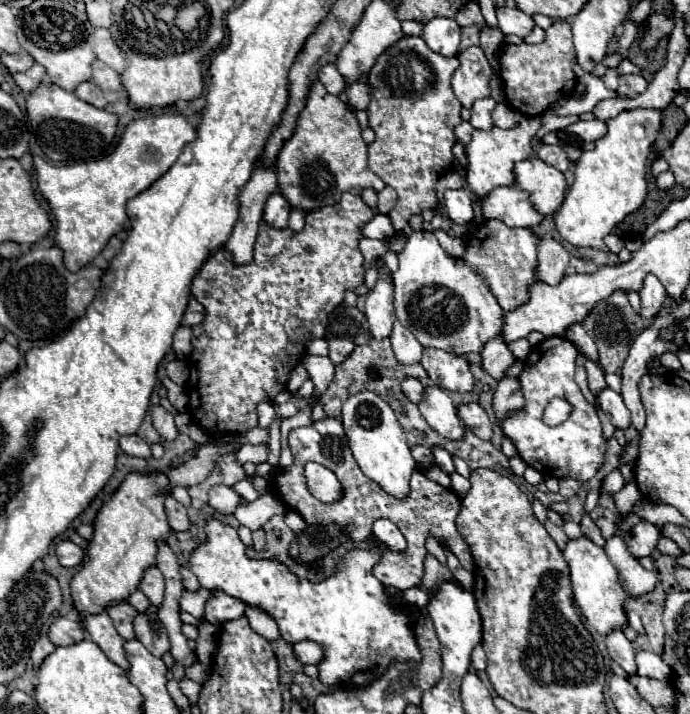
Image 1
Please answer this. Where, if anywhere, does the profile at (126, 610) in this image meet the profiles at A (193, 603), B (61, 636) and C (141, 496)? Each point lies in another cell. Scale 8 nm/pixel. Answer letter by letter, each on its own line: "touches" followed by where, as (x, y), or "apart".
A: apart
B: apart
C: touches (116, 602)

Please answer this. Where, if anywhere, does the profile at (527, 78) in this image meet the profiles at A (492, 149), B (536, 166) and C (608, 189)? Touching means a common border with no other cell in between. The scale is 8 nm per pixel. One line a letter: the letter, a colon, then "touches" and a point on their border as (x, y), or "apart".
A: touches (530, 115)
B: apart
C: apart

